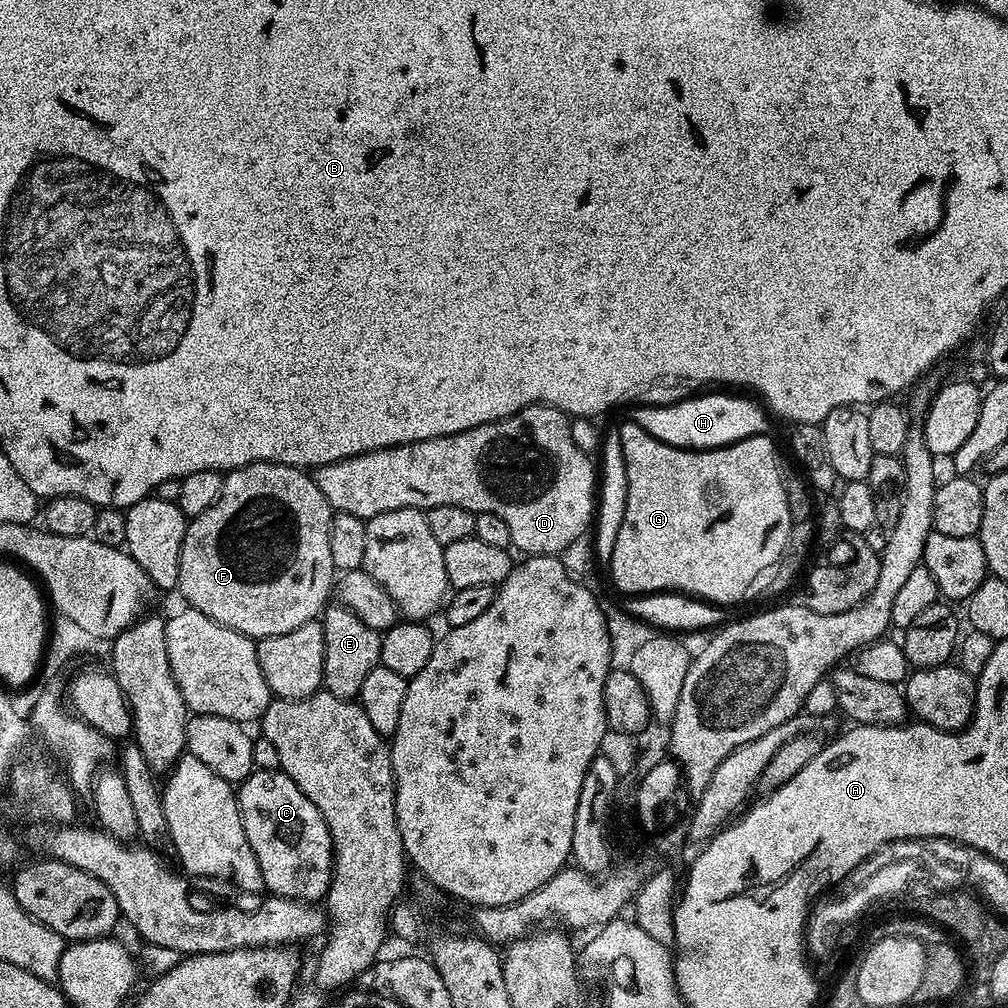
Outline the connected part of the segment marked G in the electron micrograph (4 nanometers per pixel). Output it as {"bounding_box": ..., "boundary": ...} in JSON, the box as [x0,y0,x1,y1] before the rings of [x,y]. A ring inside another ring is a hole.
{"bounding_box":[610,419,792,606],"boundary":[[[625,419],[624,425],[618,428],[621,438],[622,458],[625,459],[626,478],[628,479],[628,493],[626,494],[626,512],[622,519],[621,529],[618,531],[610,569],[612,580],[627,594],[649,593],[683,593],[714,605],[729,606],[735,600],[740,600],[748,592],[748,587],[765,573],[776,567],[780,556],[784,553],[787,536],[792,526],[792,515],[786,498],[786,490],[782,482],[782,465],[776,457],[776,444],[771,435],[757,435],[739,441],[737,444],[726,445],[723,448],[705,448],[693,450],[691,448],[676,448],[674,445],[663,444],[658,438],[652,437],[631,419]]]}

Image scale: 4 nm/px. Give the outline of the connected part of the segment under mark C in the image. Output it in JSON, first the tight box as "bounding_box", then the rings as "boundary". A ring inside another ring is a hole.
{"bounding_box":[238,770,332,901],"boundary":[[[253,770],[245,780],[239,781],[238,803],[242,826],[246,830],[250,850],[254,850],[254,858],[258,858],[265,889],[271,895],[281,896],[287,900],[323,901],[328,895],[328,887],[332,881],[332,839],[318,806],[314,806],[314,802],[310,802],[310,798],[306,798],[306,794],[298,790],[295,782],[279,770]]]}

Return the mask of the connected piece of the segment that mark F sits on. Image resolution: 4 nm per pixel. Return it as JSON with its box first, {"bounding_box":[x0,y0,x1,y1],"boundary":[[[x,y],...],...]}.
{"bounding_box":[178,462,338,641],"boundary":[[[254,462],[232,469],[224,476],[218,502],[189,519],[178,570],[178,592],[184,595],[183,603],[255,641],[290,634],[290,630],[306,626],[306,622],[323,613],[338,576],[334,558],[330,558],[333,515],[328,499],[305,469],[270,462]]]}

